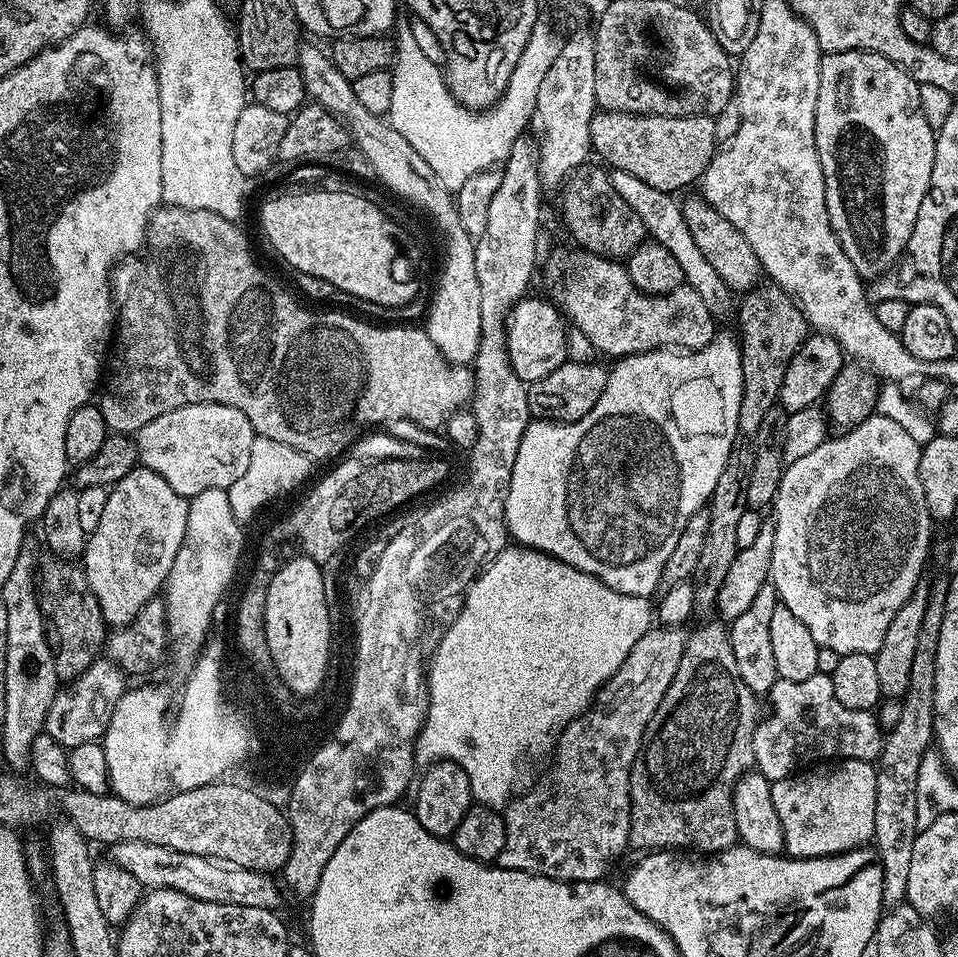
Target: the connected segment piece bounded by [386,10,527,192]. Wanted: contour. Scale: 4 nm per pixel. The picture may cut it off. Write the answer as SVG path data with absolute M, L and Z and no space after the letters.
M397 11L393 24L392 86L386 118L425 159L440 183L456 192L470 174L501 165L517 138L525 135L527 127L520 124L520 128L504 132L508 124L496 124L496 116L488 116L488 128L480 128L480 110L462 107L454 99L441 65L432 62L413 38L410 18L407 11Z

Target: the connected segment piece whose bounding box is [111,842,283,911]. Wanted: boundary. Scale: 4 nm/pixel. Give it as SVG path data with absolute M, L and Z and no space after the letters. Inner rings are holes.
M118 843L112 845L116 853L111 856L113 862L126 869L149 889L170 888L190 897L218 903L234 903L246 907L275 911L282 902L283 891L274 882L269 873L252 871L246 867L225 864L206 856L182 854L169 847L154 846L150 843Z

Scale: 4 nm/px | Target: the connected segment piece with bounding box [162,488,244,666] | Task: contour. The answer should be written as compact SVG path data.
M225 489L218 490L202 490L202 494L191 497L188 500L188 517L186 518L186 538L182 538L182 546L178 550L178 558L174 558L174 566L168 575L168 582L162 589L162 599L164 601L164 611L168 613L168 638L170 641L171 655L176 655L185 666L191 665L193 661L201 655L200 647L204 644L204 639L208 636L208 627L212 624L212 615L216 612L216 607L220 604L220 599L225 598L228 592L228 585L231 579L238 576L238 569L241 567L242 553L244 551L244 532L239 526L239 522L234 518L232 507L230 506L230 498Z

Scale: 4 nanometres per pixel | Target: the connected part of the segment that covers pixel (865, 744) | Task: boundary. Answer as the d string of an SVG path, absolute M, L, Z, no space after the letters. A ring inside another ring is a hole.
M817 674L802 682L777 679L766 700L772 703L772 713L769 716L767 713L756 725L752 745L755 771L767 780L781 780L813 762L872 762L879 757L882 731L875 715L842 706L834 698L832 677Z

